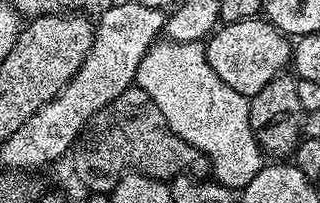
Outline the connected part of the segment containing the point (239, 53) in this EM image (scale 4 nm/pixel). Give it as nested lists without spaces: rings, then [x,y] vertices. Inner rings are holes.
[[[261,16],[224,23],[213,31],[204,48],[211,68],[215,68],[215,76],[219,76],[223,84],[231,84],[235,92],[248,99],[257,94],[263,84],[282,73],[291,62],[290,39]]]

